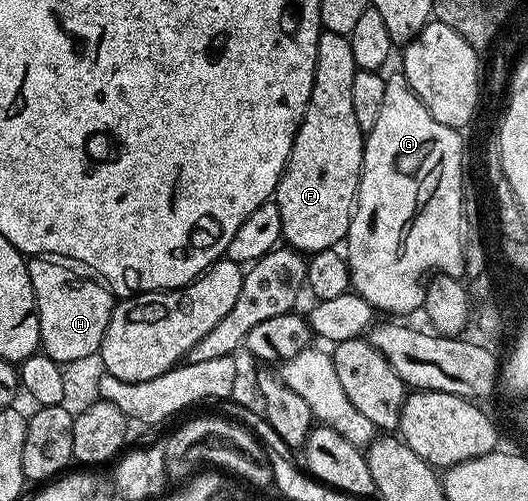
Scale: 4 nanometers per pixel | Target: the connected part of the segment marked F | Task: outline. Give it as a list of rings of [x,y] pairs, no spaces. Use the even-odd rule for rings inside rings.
[[[322,31],[317,40],[317,65],[313,75],[311,98],[297,128],[291,154],[287,158],[275,193],[281,219],[281,239],[288,247],[302,254],[337,248],[340,240],[342,243],[349,234],[349,223],[353,220],[353,210],[357,203],[357,187],[361,181],[365,153],[365,136],[359,122],[355,122],[355,110],[351,103],[351,82],[355,82],[357,71],[359,69],[355,66],[348,36]]]

